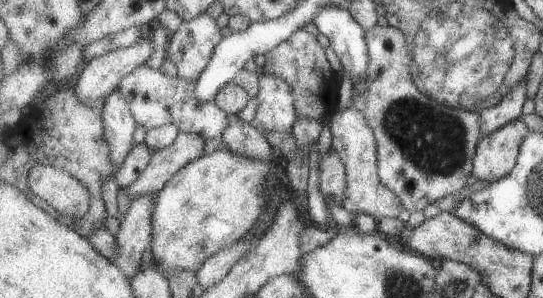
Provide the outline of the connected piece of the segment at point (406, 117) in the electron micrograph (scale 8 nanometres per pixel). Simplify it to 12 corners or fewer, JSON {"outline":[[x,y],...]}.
{"outline":[[368,29],[351,108],[410,212],[473,174],[482,114],[413,78],[407,33]]}

